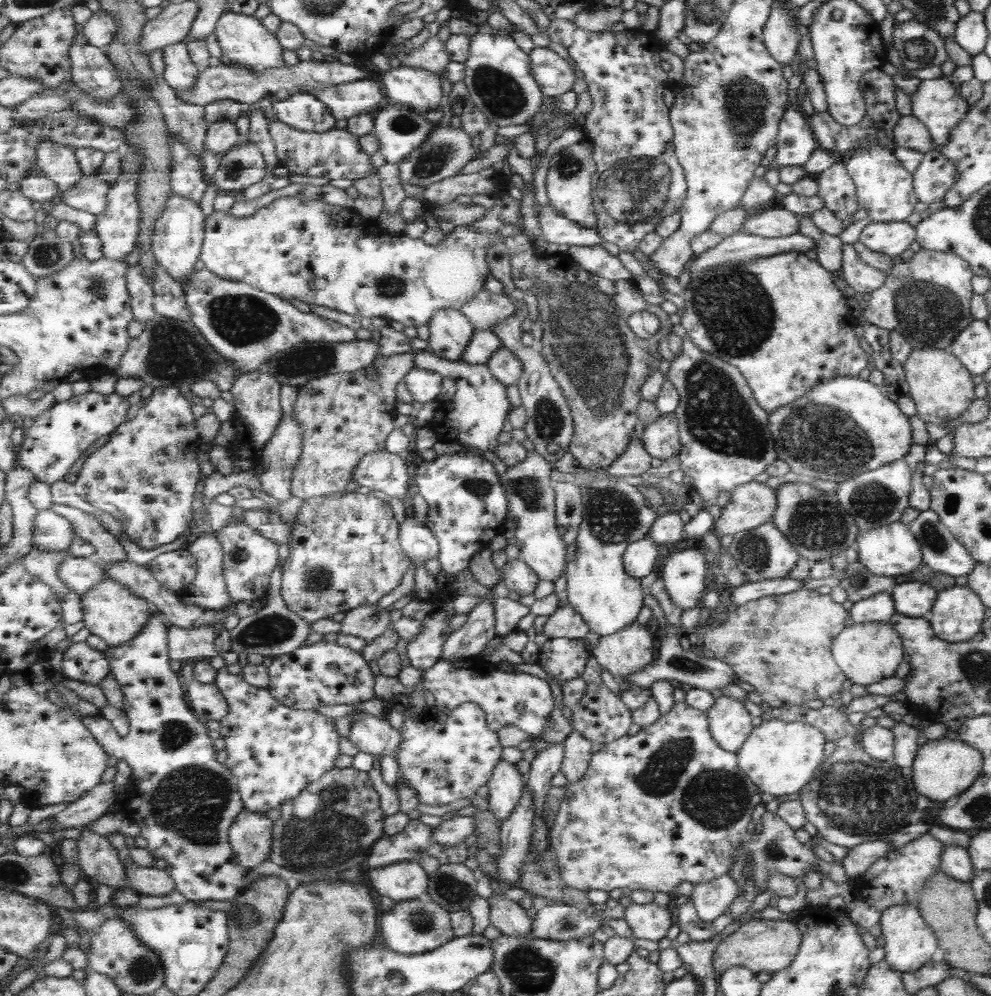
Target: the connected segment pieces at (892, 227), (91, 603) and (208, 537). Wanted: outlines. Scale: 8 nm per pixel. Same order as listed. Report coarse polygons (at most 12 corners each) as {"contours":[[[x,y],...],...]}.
{"contours":[[[905,221],[863,227],[857,241],[889,257],[914,241]],[[111,578],[82,595],[84,623],[109,646],[142,633],[154,603]],[[215,532],[190,545],[196,579],[183,600],[207,610],[232,603],[222,543]]]}

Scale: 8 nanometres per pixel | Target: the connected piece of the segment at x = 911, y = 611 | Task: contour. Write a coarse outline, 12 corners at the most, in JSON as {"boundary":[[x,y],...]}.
{"boundary":[[918,581],[895,584],[895,612],[919,618],[938,587]]}

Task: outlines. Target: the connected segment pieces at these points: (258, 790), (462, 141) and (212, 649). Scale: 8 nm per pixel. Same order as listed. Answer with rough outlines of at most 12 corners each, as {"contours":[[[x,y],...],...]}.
{"contours":[[[242,674],[214,683],[247,811],[295,802],[336,768],[334,718]],[[441,126],[398,163],[405,183],[457,176],[478,157],[463,128]],[[170,625],[171,658],[183,663],[220,654],[214,625]]]}

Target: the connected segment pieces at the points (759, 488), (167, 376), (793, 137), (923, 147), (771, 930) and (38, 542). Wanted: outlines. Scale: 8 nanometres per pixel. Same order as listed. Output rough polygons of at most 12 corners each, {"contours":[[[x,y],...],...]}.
{"contours":[[[739,485],[721,501],[721,538],[770,522],[775,486]],[[157,313],[117,376],[154,388],[210,380],[236,368],[192,322]],[[797,105],[775,137],[776,168],[801,167],[819,148]],[[911,115],[892,130],[896,146],[922,154],[934,148],[928,130]],[[751,918],[719,941],[717,975],[732,966],[780,971],[802,937],[796,922]],[[47,509],[35,520],[34,547],[63,551],[77,534],[68,518]]]}

